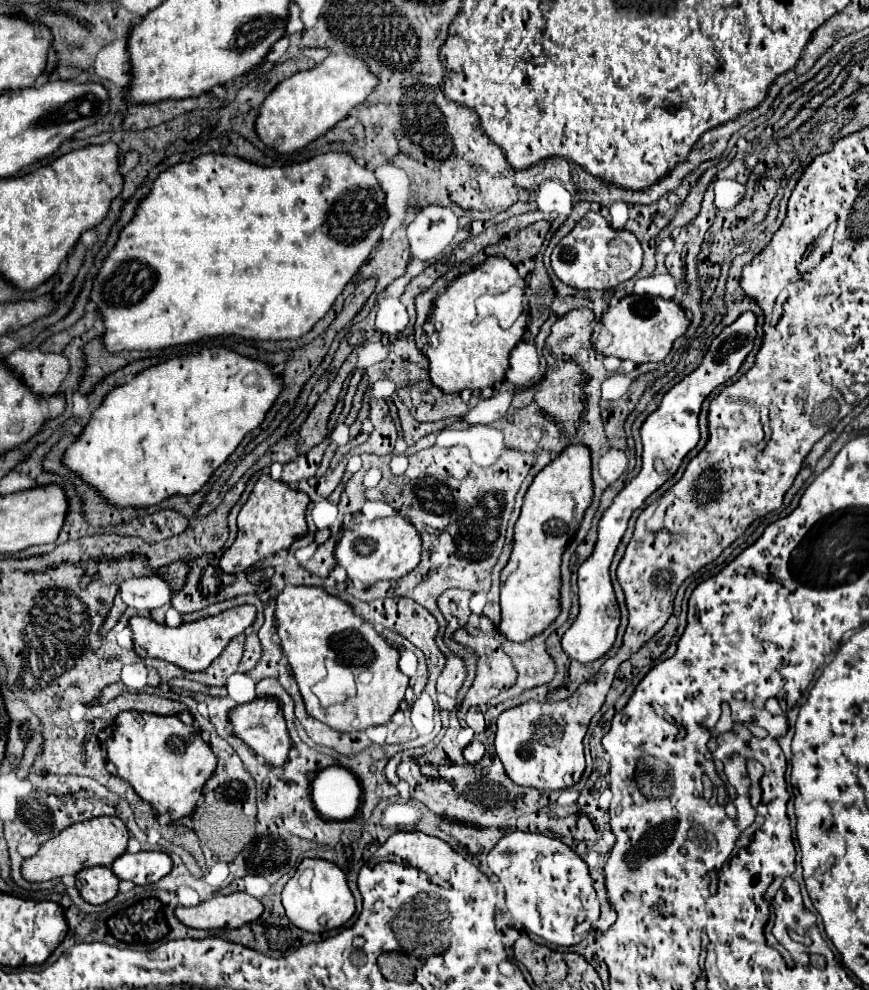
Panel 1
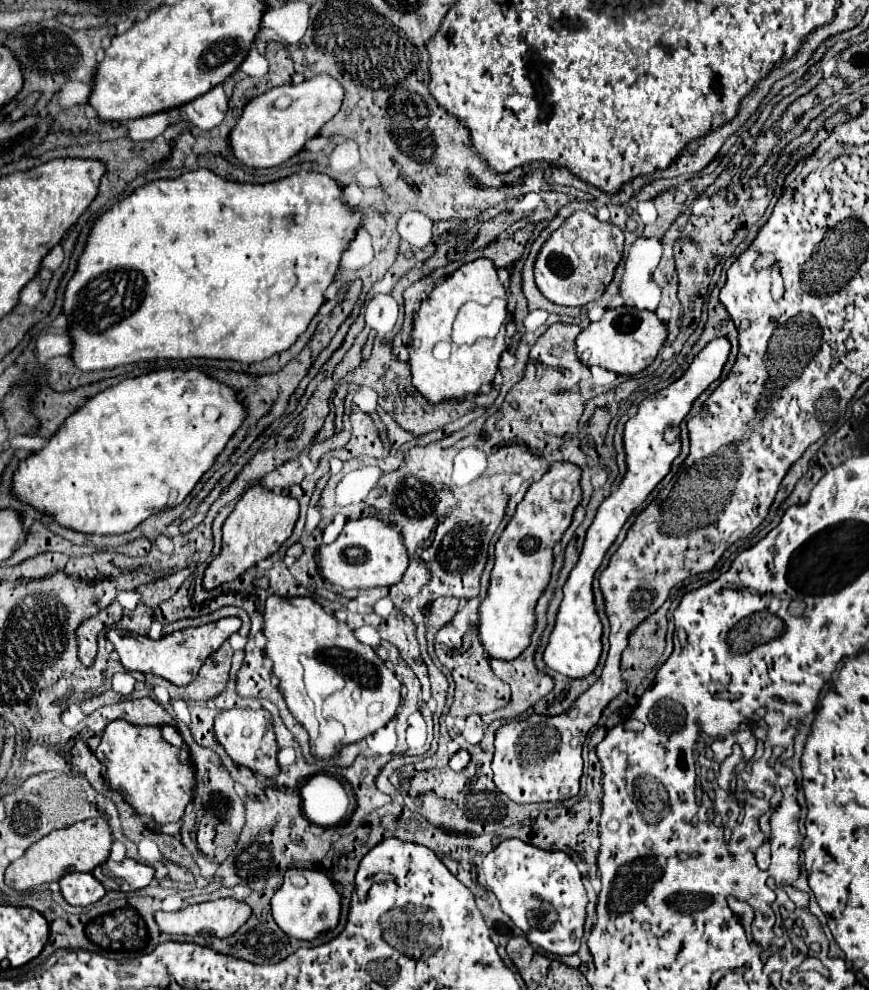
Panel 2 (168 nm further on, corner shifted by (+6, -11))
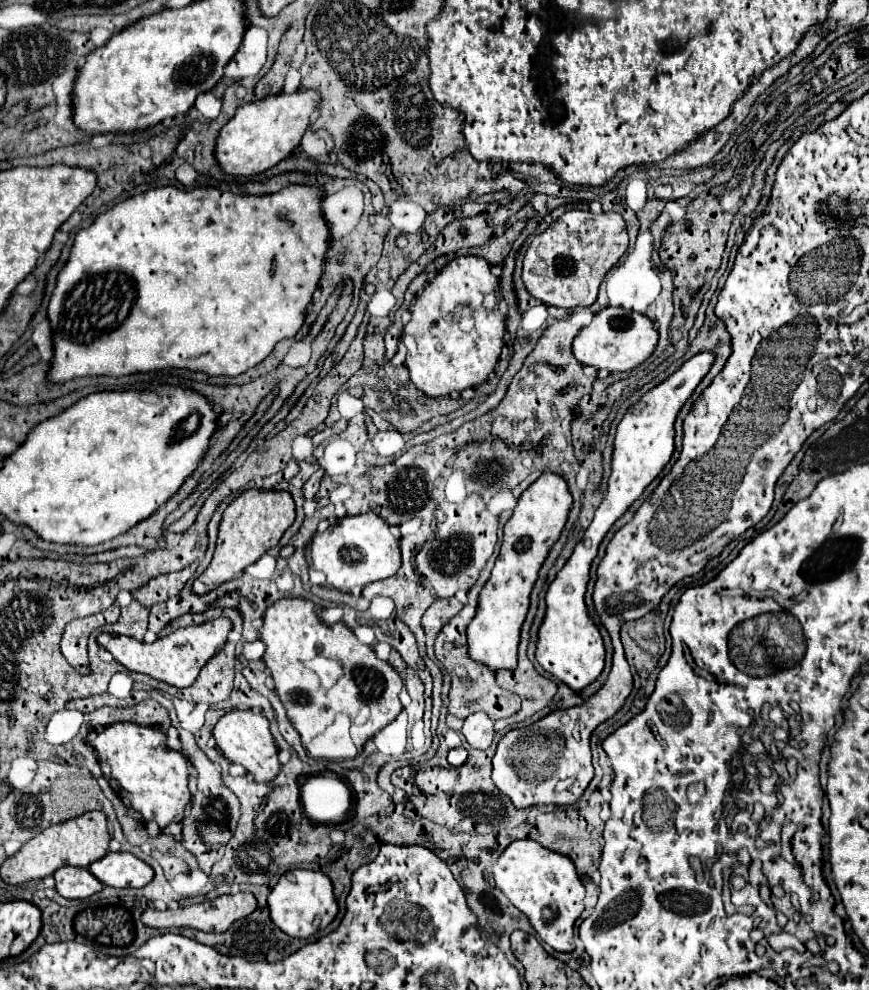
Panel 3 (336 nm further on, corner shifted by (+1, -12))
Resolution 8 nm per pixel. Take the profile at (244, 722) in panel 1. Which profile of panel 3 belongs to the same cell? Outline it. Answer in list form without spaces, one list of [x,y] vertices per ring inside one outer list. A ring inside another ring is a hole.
[[[235,710],[225,712],[213,728],[213,738],[221,754],[235,764],[241,764],[255,782],[271,782],[279,774],[279,760],[277,760],[277,746],[269,732],[269,722],[263,714],[255,714],[251,710]]]

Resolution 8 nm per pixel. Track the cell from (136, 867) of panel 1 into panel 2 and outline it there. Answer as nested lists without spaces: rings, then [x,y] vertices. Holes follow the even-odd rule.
[[[108,859],[94,869],[94,877],[108,891],[136,891],[148,887],[154,881],[154,867],[134,859],[124,859],[122,863]]]

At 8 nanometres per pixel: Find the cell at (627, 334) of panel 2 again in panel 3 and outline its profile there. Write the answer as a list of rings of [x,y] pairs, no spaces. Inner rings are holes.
[[[603,308],[597,312],[589,326],[581,328],[573,340],[573,356],[583,366],[597,370],[627,372],[645,362],[657,346],[657,330],[653,322],[639,312],[625,312],[623,308]]]

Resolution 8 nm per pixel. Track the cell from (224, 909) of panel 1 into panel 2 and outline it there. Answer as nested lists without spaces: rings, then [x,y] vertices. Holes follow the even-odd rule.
[[[226,897],[226,899],[216,899],[216,901],[192,905],[192,907],[186,907],[182,911],[176,911],[176,913],[158,911],[154,917],[156,917],[158,927],[164,933],[170,933],[170,935],[228,937],[228,935],[234,935],[234,931],[238,931],[238,927],[242,927],[250,919],[250,907],[246,903],[242,903],[242,901],[236,901],[232,897]]]

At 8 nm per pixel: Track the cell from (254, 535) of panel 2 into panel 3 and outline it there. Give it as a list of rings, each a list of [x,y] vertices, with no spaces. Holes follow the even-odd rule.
[[[257,488],[241,492],[227,506],[227,510],[221,518],[213,560],[207,566],[207,570],[199,578],[195,578],[193,594],[203,596],[203,594],[211,592],[213,588],[221,586],[223,582],[239,576],[249,564],[257,562],[269,548],[279,544],[283,532],[293,524],[293,520],[295,520],[295,504],[293,504],[293,498],[289,492],[257,490]]]

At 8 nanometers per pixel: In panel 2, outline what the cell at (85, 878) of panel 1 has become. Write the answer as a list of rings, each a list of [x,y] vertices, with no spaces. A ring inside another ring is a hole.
[[[66,873],[60,879],[60,891],[64,899],[76,907],[88,907],[106,895],[106,889],[92,873]]]

